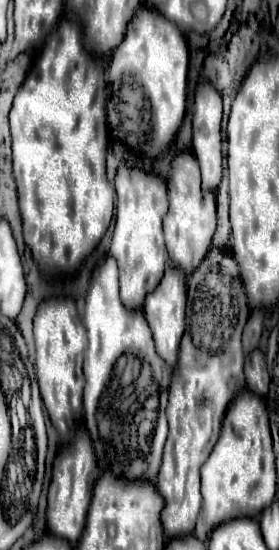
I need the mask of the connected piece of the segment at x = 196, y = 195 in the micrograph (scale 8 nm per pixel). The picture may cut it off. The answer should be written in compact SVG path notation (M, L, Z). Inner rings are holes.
M190 151L178 153L178 157L172 163L172 173L168 179L168 199L170 211L164 219L168 259L174 269L180 269L186 277L190 277L192 271L196 271L196 267L200 265L200 259L204 259L204 255L208 253L208 247L216 231L216 197L212 193L210 197L202 195L200 167Z

